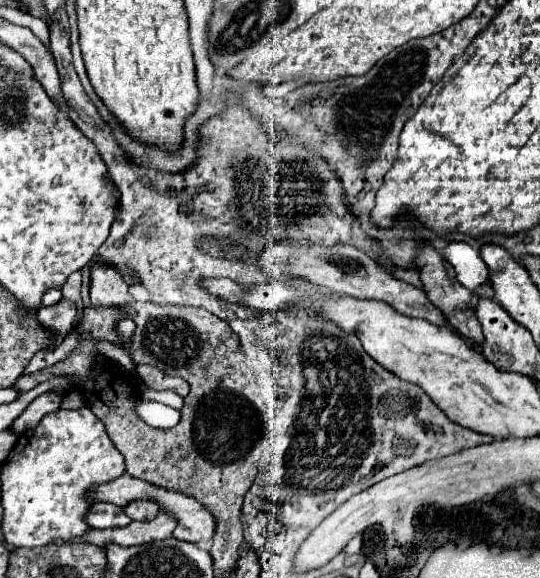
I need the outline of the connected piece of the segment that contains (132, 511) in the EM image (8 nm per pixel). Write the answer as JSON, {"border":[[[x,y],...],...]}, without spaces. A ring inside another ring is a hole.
{"border":[[[135,501],[135,503],[131,503],[131,505],[125,507],[125,513],[133,521],[151,521],[159,513],[159,507],[153,501],[141,501],[141,503]]]}

